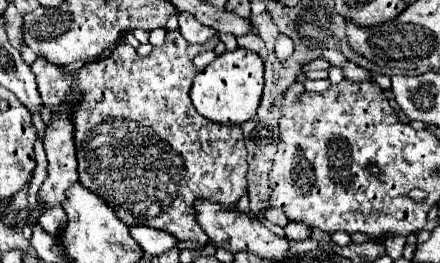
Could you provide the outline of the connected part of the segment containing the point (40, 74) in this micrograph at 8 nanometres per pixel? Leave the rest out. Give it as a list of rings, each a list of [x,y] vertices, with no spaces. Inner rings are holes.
[[[168,31],[166,43],[162,47],[154,47],[152,53],[144,59],[136,55],[132,45],[120,43],[112,57],[90,63],[76,73],[64,73],[60,67],[50,65],[40,57],[32,65],[42,103],[52,113],[58,113],[58,109],[66,107],[72,85],[78,85],[82,89],[82,101],[78,105],[78,111],[74,113],[80,183],[96,193],[128,227],[146,225],[166,231],[178,241],[198,241],[200,245],[206,245],[208,237],[194,221],[194,211],[190,209],[190,205],[198,197],[204,197],[228,209],[234,209],[240,195],[246,193],[248,163],[242,129],[206,121],[202,115],[198,115],[188,95],[192,79],[198,73],[192,59],[202,51],[212,51],[218,41],[220,39],[214,37],[210,39],[210,43],[190,45],[178,31]]]

